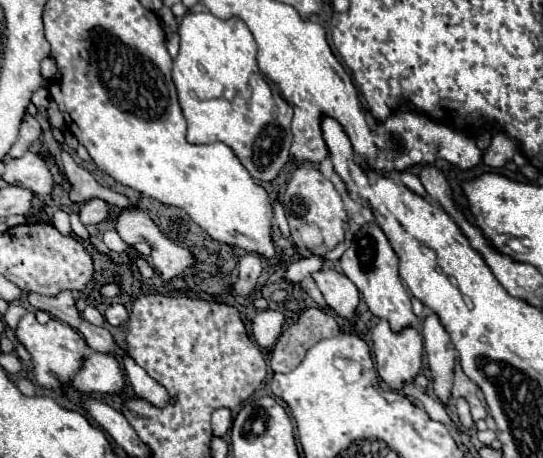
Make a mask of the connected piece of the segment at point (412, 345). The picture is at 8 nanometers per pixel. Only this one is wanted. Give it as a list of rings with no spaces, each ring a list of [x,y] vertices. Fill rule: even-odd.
[[[381,319],[371,331],[371,339],[381,379],[397,391],[405,383],[415,383],[423,355],[423,339],[417,329],[407,327],[401,333],[393,333],[389,323]]]

